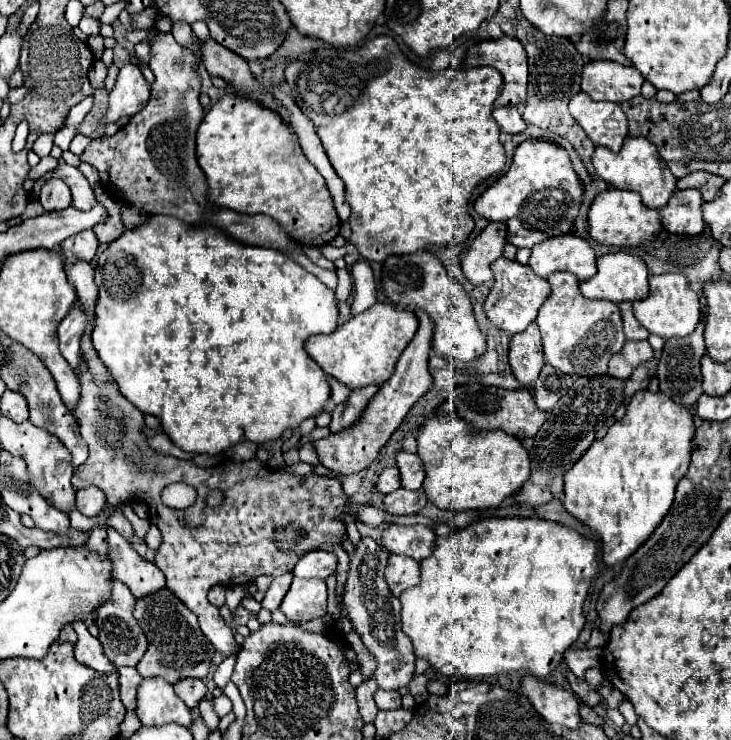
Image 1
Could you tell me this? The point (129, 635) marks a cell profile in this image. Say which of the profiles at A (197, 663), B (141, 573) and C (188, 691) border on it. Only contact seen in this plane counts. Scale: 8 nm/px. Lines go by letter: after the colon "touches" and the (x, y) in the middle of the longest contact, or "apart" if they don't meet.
A: touches (142, 631)
B: touches (127, 586)
C: apart

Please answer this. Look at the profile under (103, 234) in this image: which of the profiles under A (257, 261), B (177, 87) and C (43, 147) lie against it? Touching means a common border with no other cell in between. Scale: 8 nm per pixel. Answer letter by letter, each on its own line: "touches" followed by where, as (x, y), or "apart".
A: touches (115, 239)
B: touches (112, 195)
C: apart

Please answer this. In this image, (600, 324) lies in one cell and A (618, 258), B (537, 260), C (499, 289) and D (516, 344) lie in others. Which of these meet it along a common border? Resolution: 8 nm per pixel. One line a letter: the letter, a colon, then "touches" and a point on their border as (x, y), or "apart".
A: touches (595, 299)
B: touches (565, 271)
C: touches (544, 298)
D: touches (541, 341)

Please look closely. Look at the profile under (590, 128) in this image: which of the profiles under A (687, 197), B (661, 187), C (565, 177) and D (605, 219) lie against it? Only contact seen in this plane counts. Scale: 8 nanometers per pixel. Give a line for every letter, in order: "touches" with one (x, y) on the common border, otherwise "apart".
A: apart
B: touches (612, 149)
C: apart
D: apart

